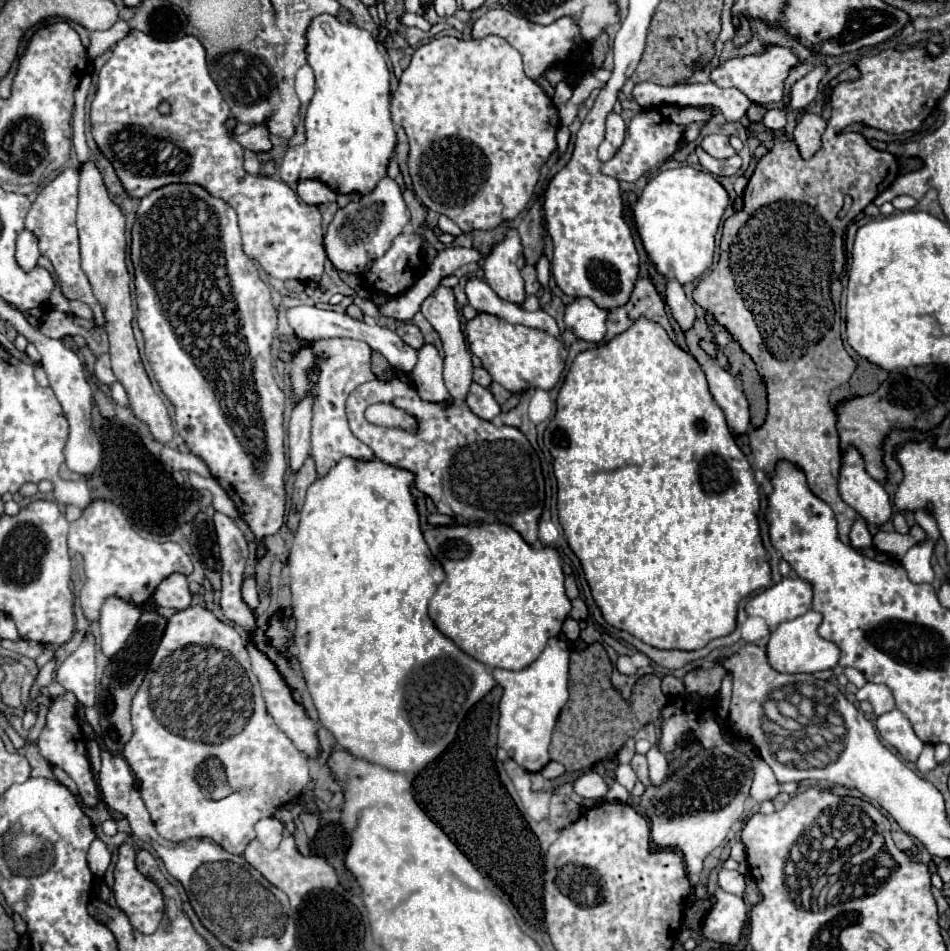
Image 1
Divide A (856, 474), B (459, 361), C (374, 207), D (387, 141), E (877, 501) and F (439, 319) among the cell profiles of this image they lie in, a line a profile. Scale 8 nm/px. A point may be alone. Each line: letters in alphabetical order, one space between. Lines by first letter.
A E
B F
C
D

